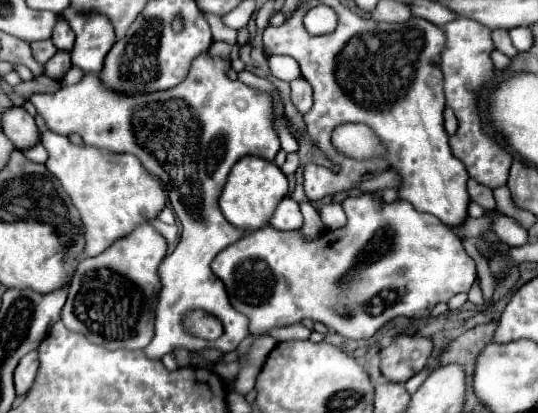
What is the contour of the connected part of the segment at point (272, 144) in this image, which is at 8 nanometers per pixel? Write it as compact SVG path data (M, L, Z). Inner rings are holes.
M205 51L195 59L187 79L165 91L125 95L105 87L99 75L85 75L77 85L29 97L49 131L59 135L77 133L85 145L111 153L131 153L141 159L151 175L165 183L183 233L177 249L159 267L163 287L157 299L155 337L145 349L149 359L161 359L179 347L229 353L249 335L249 319L231 307L223 283L215 279L209 267L219 251L245 235L243 229L231 227L223 217L219 195L239 157L263 155L273 161L279 151L279 137L271 121L271 95L241 81L231 81L225 73L227 69L229 65L223 59L211 57ZM191 309L203 309L219 317L225 333L217 341L201 341L187 335L181 319Z

